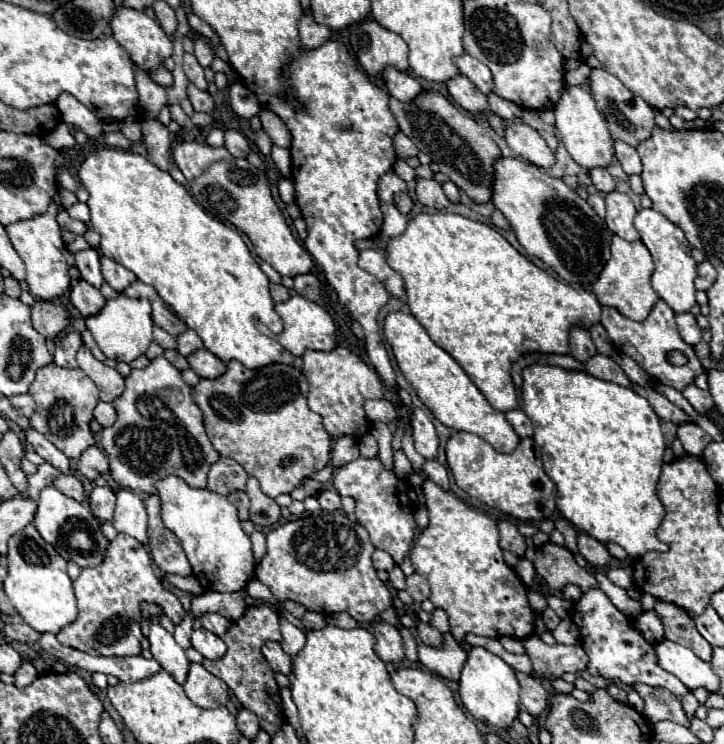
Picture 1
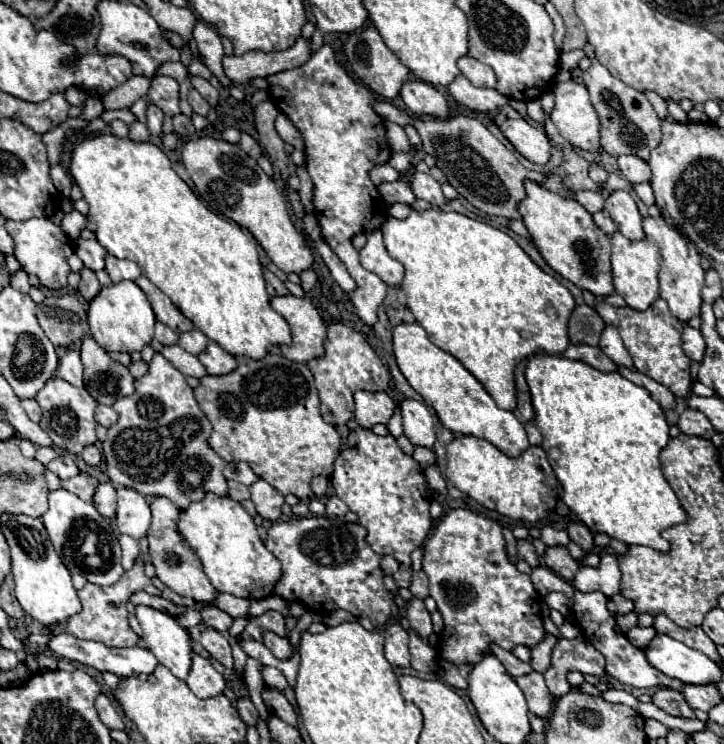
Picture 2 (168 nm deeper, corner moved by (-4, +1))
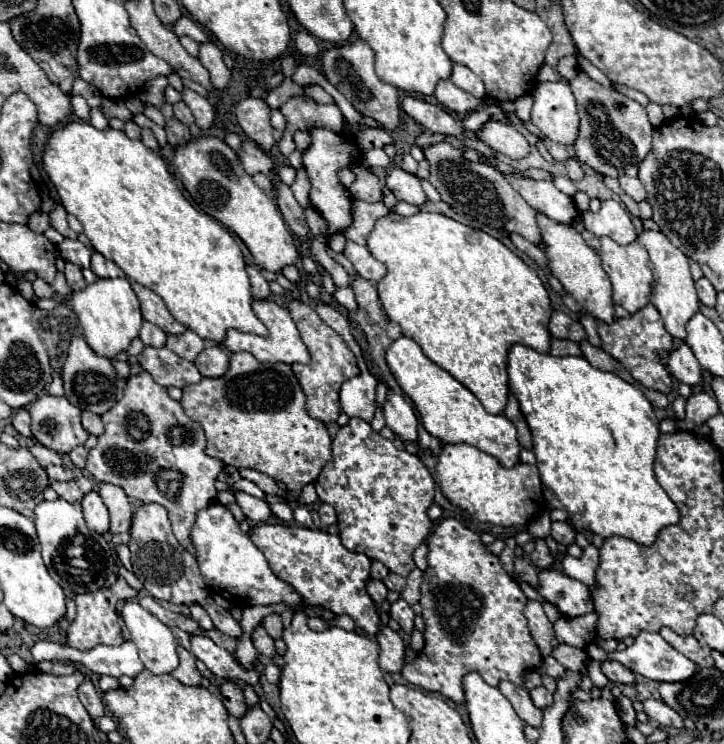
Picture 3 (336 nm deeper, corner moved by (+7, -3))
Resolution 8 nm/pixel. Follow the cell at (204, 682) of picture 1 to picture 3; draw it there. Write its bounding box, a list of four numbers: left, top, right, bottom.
[171,646,201,686]

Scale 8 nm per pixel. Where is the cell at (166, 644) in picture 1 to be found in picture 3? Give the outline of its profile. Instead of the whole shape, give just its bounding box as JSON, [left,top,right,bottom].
[121,598,179,674]

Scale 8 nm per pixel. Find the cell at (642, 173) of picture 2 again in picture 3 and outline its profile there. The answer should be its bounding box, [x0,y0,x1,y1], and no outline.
[619,176,647,202]

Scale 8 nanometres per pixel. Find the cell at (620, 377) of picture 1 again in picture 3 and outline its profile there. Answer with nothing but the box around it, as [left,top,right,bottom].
[549,338,581,356]

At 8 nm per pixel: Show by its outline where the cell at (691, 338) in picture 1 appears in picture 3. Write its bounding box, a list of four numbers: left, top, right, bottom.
[667,344,703,388]

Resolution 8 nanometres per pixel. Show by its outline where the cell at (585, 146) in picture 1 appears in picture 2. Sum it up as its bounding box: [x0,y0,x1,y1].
[550,80,600,152]

